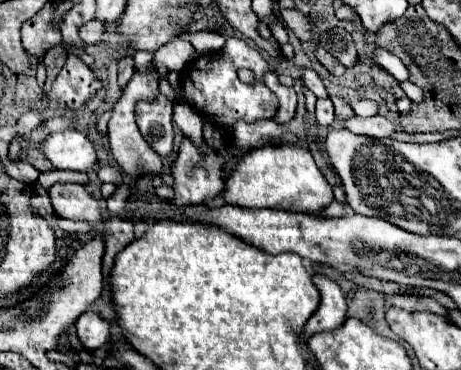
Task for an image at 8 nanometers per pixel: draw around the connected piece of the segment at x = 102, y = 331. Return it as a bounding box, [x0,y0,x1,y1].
[76,312,110,352]

